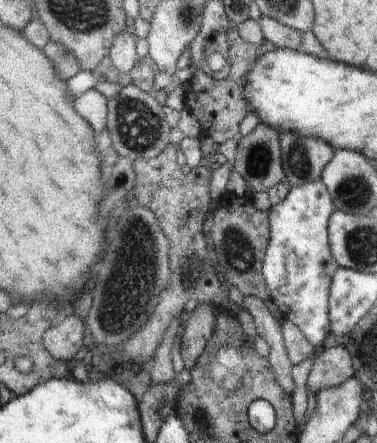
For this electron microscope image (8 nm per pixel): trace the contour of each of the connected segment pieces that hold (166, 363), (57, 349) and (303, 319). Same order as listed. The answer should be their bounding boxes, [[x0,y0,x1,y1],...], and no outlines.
[[152,320,178,384],[44,314,84,365],[262,180,339,348]]

